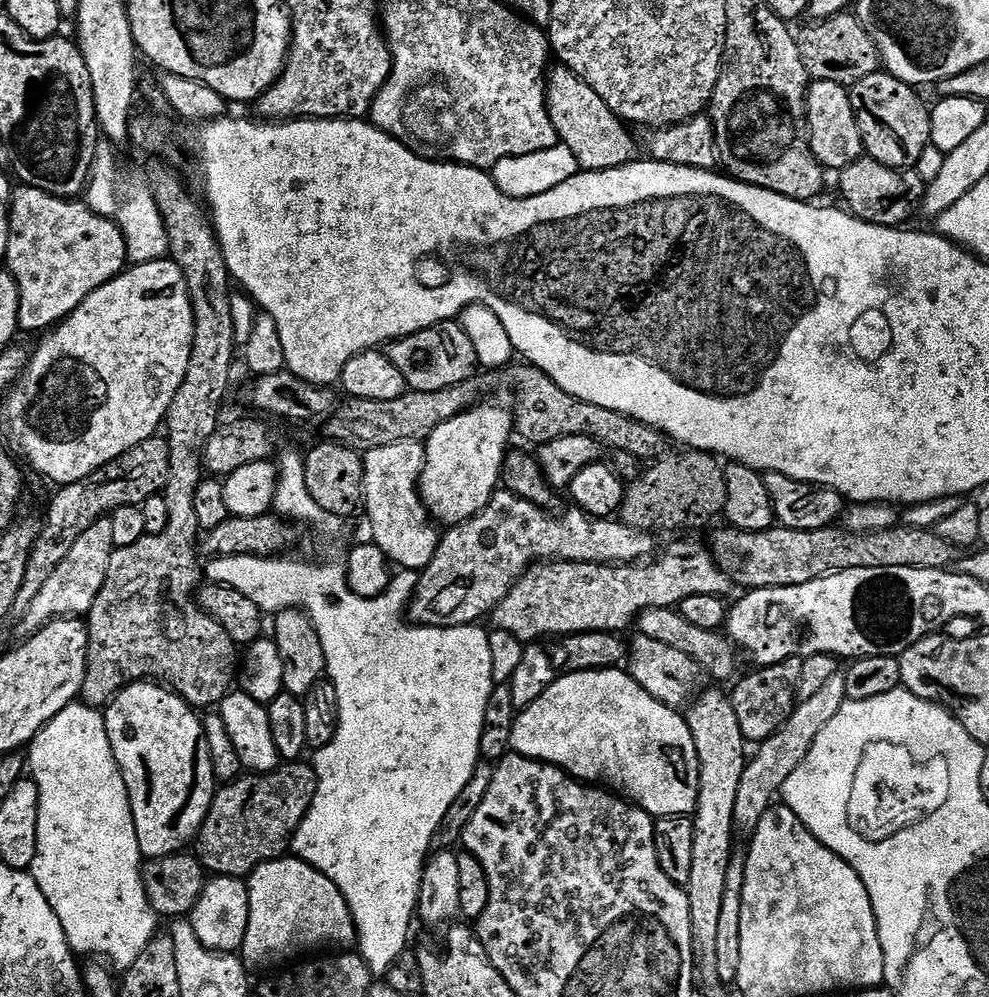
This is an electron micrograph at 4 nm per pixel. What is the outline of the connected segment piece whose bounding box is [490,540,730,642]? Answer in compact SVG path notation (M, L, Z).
M676 540L662 552L655 558L627 564L583 564L581 560L559 558L537 562L522 573L510 594L506 594L496 611L491 613L490 620L493 620L496 628L506 630L525 642L536 642L544 638L540 636L570 636L574 632L620 634L623 633L623 628L628 628L631 624L633 627L634 621L651 608L676 608L686 598L694 598L694 594L718 597L725 595L728 582L730 584L729 573L720 567L711 547L705 541L703 544L700 540Z

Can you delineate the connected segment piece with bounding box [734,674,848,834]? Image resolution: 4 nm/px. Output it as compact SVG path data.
M837 674L814 694L814 698L800 700L792 709L790 718L770 738L759 741L756 753L751 753L745 768L742 770L742 783L738 788L738 802L734 806L736 828L751 834L756 831L758 822L762 822L762 814L773 807L772 800L781 795L786 778L798 770L802 758L810 754L810 746L814 746L814 738L826 730L826 726L833 721L838 710L842 710L845 700L848 699L847 682L843 675Z

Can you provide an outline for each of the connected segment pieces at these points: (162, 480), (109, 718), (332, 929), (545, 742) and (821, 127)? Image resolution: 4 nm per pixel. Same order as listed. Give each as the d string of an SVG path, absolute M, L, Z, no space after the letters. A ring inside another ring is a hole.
M163 435L152 436L146 442L126 450L114 462L94 470L86 478L82 478L73 484L65 484L60 492L52 500L52 506L48 510L48 521L43 521L40 538L36 542L34 551L28 557L28 569L24 585L20 591L21 601L31 601L33 596L42 590L42 586L54 570L74 550L74 542L94 526L101 518L115 513L116 509L127 504L143 506L151 496L158 496L168 486L168 472L172 466L168 461L168 445Z
M141 682L138 684L130 684L124 688L114 699L112 703L107 705L104 712L104 721L106 722L106 730L108 737L112 743L112 749L116 751L116 761L120 766L121 772L124 774L124 781L128 787L128 801L132 804L132 816L136 822L136 837L140 843L141 857L148 860L157 860L163 856L174 856L185 851L184 848L195 841L196 836L200 833L200 828L204 825L206 814L210 810L212 800L218 791L218 781L216 772L212 768L212 751L208 748L208 738L204 731L204 720L199 716L197 709L186 703L177 692L159 682Z
M299 858L288 859L266 862L255 868L246 880L250 894L250 926L246 930L242 956L253 969L287 965L305 954L315 953L312 952L315 948L344 950L358 940L352 907L340 893L340 887L313 864Z
M620 668L557 675L546 694L517 715L512 728L512 748L531 760L554 764L581 782L621 784L628 788L627 799L654 818L695 813L700 793L700 763L687 719L677 709L651 696Z
M833 80L811 81L808 89L808 135L812 152L825 169L842 170L865 155L864 131L860 129L858 104L845 85Z

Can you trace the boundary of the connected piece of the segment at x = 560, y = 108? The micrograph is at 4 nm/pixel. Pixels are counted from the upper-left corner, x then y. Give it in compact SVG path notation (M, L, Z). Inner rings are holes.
M555 68L551 69L546 80L550 111L563 143L574 149L581 165L588 170L599 170L621 168L624 164L633 163L638 153L636 140L628 129L631 127L616 115L615 110L601 98L583 75L575 76L568 68Z

